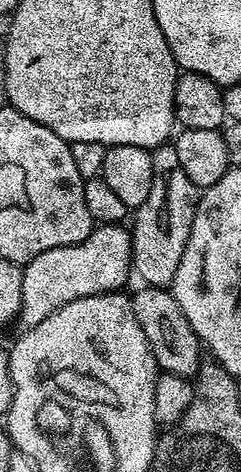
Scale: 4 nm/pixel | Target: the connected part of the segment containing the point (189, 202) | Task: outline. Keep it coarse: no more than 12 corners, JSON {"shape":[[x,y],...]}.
{"shape":[[174,144],[153,159],[134,210],[131,263],[143,285],[170,286],[200,190]]}

